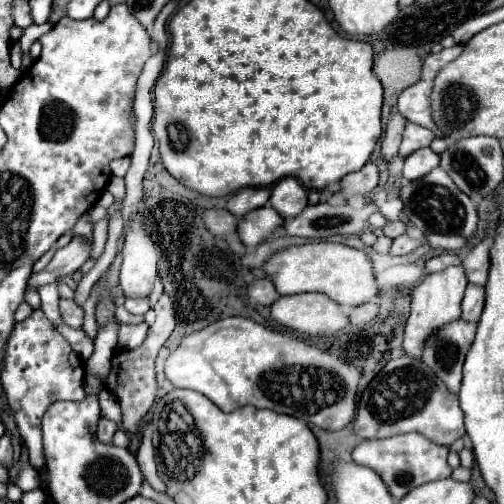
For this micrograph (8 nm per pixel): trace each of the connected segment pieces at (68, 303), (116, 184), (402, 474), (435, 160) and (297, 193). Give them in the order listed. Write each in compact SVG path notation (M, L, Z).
M60 298L60 316L62 316L62 322L72 326L72 328L82 328L82 308L74 302L74 300L66 300L66 298Z
M113 176L110 179L110 182L108 182L106 190L113 195L115 201L123 200L126 195L126 186L124 178Z
M414 432L392 436L392 438L382 438L382 440L362 440L352 452L354 462L378 472L378 476L384 480L384 484L388 486L390 494L396 500L406 496L416 486L422 486L432 480L448 478L452 474L452 468L448 466L446 458L448 458L446 446L438 446L430 442L428 438L424 438L422 434L414 434Z
M420 148L414 154L410 154L404 162L404 178L406 180L418 180L420 176L426 176L440 164L440 156L432 152L430 148Z
M288 176L282 178L280 182L276 182L276 186L272 188L272 196L270 196L270 206L282 216L282 218L292 218L298 216L306 206L308 206L308 196L304 186Z

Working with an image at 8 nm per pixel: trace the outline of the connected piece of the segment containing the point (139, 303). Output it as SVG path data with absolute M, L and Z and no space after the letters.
M126 298L126 310L128 312L148 312L150 310L150 300L148 298Z

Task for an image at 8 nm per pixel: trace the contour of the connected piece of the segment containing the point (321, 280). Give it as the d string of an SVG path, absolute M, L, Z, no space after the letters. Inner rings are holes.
M336 242L290 246L274 254L264 264L264 272L276 284L280 296L300 294L300 292L326 292L334 302L346 308L354 308L368 300L376 300L380 294L368 254L364 250L356 250Z

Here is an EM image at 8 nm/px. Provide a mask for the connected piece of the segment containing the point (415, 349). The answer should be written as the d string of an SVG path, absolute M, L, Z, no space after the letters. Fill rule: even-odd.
M454 266L454 268L446 268L444 272L428 274L424 278L424 282L414 288L414 292L412 292L412 312L410 312L410 318L406 322L404 342L402 342L402 348L408 356L422 358L424 340L428 340L432 336L432 332L436 332L436 328L442 328L444 324L450 324L452 320L460 318L460 302L462 302L466 286L468 286L468 282L466 282L466 276L464 276L464 268Z

